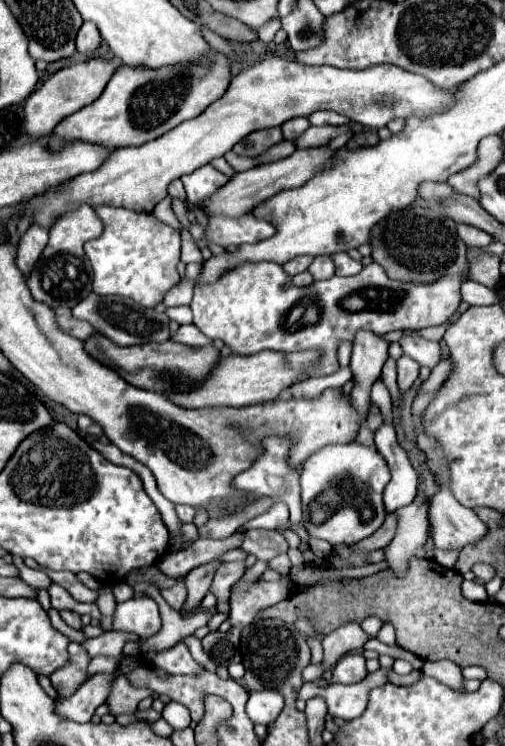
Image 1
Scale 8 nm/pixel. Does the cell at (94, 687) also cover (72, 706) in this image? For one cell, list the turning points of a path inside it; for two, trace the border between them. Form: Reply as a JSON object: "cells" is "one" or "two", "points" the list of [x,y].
{"cells":"one","points":[[86,689],[81,706]]}

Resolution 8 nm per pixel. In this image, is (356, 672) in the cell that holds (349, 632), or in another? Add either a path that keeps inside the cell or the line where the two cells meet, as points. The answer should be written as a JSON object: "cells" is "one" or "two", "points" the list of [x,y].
{"cells":"two","points":[[332,668],[345,654],[354,653],[356,651]]}

